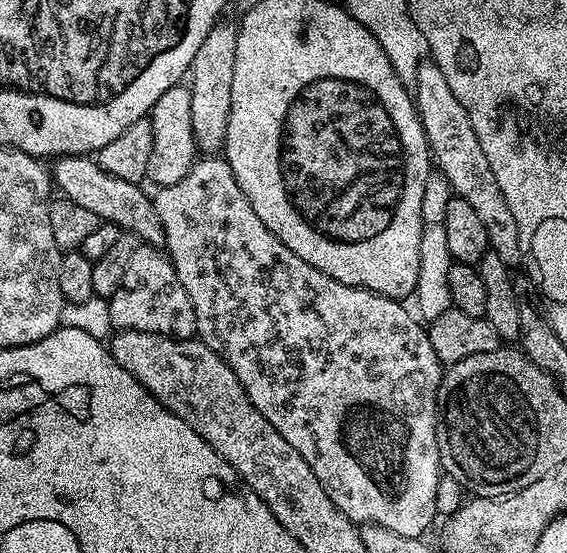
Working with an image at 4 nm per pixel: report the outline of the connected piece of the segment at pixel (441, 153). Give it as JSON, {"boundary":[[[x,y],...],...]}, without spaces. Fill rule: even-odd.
{"boundary":[[[432,58],[425,59],[417,71],[415,103],[421,124],[425,127],[432,159],[447,178],[452,195],[463,198],[463,202],[468,202],[479,214],[483,227],[487,229],[489,251],[497,252],[510,270],[516,269],[516,264],[518,267],[523,260],[519,226],[515,226],[517,216],[511,214],[507,198],[503,198],[501,184],[495,182],[495,174],[491,174],[487,154],[483,154],[483,144],[475,138],[475,128],[471,126],[471,118],[467,118],[463,102],[455,98],[451,86],[447,86],[447,78],[443,78],[443,70],[439,70]]]}

